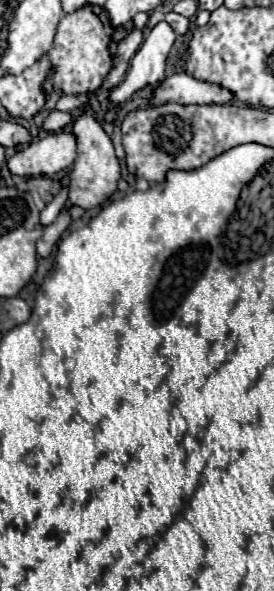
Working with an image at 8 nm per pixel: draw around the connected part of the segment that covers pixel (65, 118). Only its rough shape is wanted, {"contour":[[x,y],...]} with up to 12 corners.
{"contour":[[55,110],[45,119],[42,128],[62,131],[71,124],[70,113]]}

